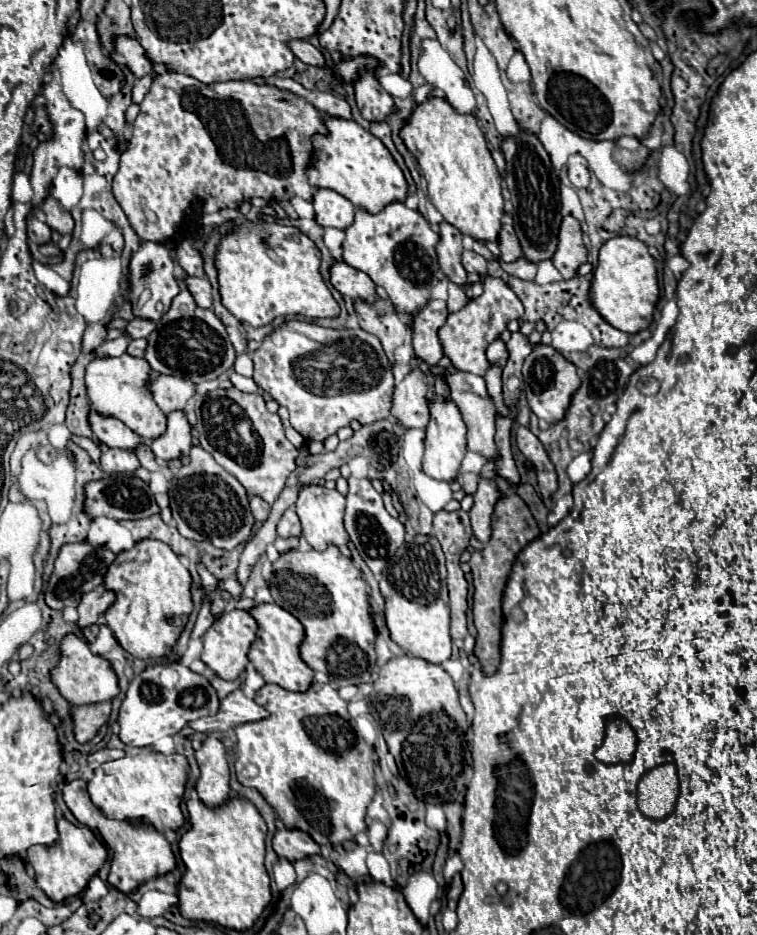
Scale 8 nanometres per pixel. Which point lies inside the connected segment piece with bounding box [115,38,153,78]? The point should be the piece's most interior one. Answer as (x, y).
(128, 48)

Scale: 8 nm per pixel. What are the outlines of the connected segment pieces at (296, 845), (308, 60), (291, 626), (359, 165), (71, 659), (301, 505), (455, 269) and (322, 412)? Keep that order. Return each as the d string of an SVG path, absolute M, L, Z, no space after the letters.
M287 828L277 830L277 834L273 838L273 850L277 852L277 856L281 856L289 862L313 856L313 854L321 854L319 844L307 832L287 830Z
M293 40L291 42L291 50L305 64L311 64L311 66L323 66L325 64L323 54L313 44L309 44L307 40Z
M257 604L251 610L251 616L257 620L257 640L253 642L249 650L249 660L257 668L257 672L265 678L269 684L277 684L291 692L305 692L313 684L315 672L301 660L299 656L299 644L305 638L305 630L301 622L289 614L287 610L279 608L277 604Z
M327 118L327 128L327 136L315 134L313 138L313 164L307 168L313 188L331 188L369 214L377 214L393 202L405 202L409 184L381 140L363 130L355 120Z
M75 634L65 636L61 644L61 660L57 668L51 672L51 678L59 692L73 704L73 706L85 706L85 704L97 704L105 700L113 700L119 694L119 680L109 660L103 656L97 656L89 650L89 644Z
M311 484L303 486L295 504L295 512L299 514L303 536L315 550L325 550L327 546L345 546L349 542L349 534L343 526L343 514L345 514L345 496L341 496L337 490L327 490L325 486Z
M441 222L439 234L441 234L441 240L437 244L437 256L439 256L439 266L443 274L447 276L449 282L457 286L467 286L467 272L461 264L461 254L463 254L461 232L455 226Z
M287 320L275 328L251 354L255 364L253 380L259 388L273 396L279 406L289 410L291 426L305 440L325 440L331 434L337 434L339 428L349 426L353 420L359 424L371 424L391 416L393 402L393 372L391 364L383 352L383 346L377 336L357 328L357 330L331 330L311 324L307 320Z

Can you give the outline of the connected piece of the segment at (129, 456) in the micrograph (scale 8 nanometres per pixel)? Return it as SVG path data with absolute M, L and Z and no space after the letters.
M109 448L103 452L101 456L101 470L105 470L107 474L113 474L113 472L125 472L125 474L133 474L137 468L139 468L139 460L133 452L129 450L115 450L115 448Z

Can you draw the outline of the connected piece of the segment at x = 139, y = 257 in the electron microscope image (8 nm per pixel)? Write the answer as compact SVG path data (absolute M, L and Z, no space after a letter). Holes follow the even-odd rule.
M143 242L141 248L133 254L131 258L131 264L129 264L129 270L131 270L131 302L133 302L133 314L139 316L139 318L151 318L151 320L159 320L163 312L157 312L157 302L163 302L165 310L169 308L171 300L181 292L173 272L175 272L175 260L169 256L169 250L167 246L163 244L157 244L157 242ZM149 288L151 290L151 298L145 302L145 304L139 304L139 296L141 292Z

